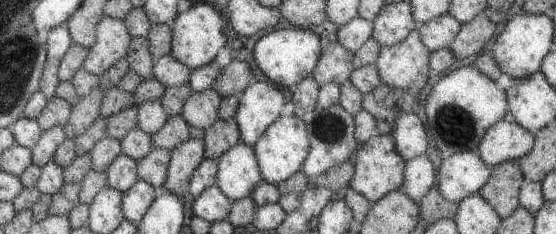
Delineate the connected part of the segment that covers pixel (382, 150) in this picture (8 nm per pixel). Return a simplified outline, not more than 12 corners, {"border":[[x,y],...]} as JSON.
{"border":[[390,134],[358,145],[346,189],[373,203],[401,186]]}

